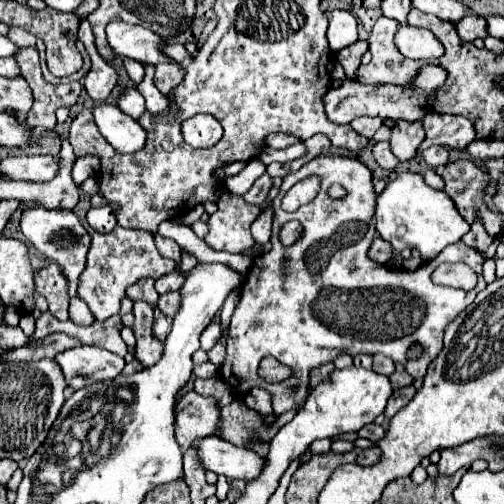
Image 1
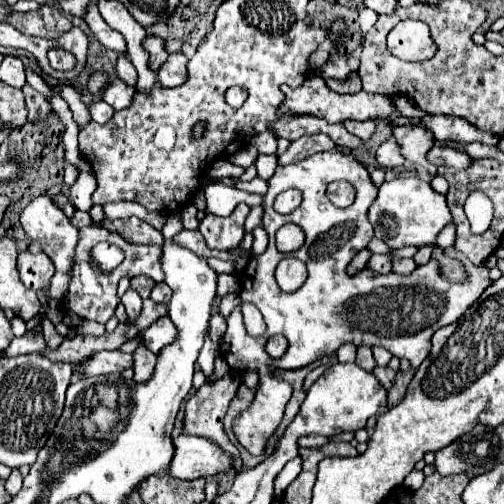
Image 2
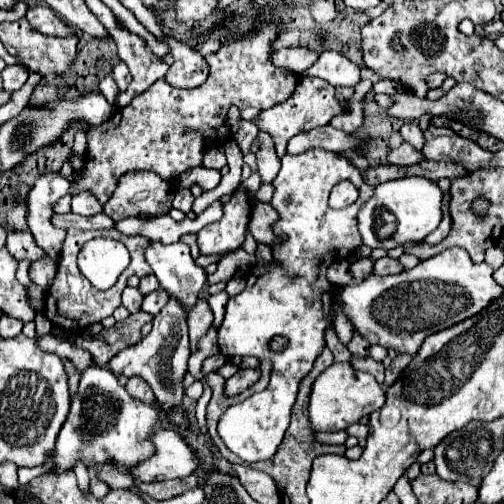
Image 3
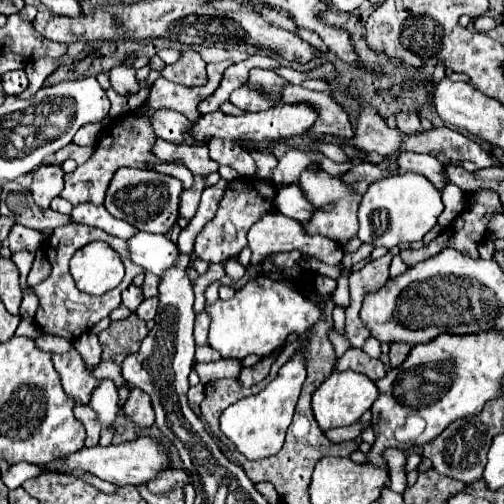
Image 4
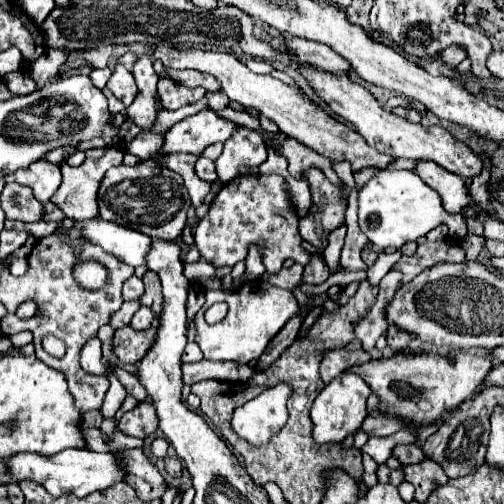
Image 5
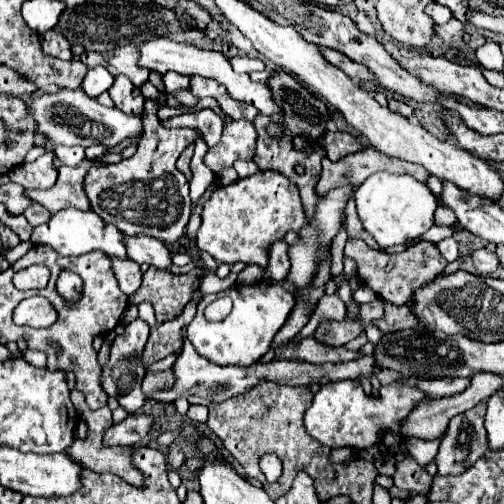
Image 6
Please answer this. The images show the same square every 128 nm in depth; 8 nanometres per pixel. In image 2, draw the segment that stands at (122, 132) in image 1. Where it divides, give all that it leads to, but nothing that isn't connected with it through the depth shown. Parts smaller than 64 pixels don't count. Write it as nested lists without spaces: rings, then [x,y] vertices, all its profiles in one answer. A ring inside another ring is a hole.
[[[96,100],[90,104],[90,116],[98,124],[106,124],[112,118],[112,114],[114,114],[114,108],[110,104],[106,104],[104,100]]]

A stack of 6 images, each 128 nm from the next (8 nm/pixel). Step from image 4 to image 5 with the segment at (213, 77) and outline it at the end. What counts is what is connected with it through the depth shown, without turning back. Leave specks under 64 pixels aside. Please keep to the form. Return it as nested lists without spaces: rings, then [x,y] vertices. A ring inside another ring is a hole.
[[[160,78],[160,98],[162,104],[168,106],[168,110],[176,110],[184,104],[198,102],[202,96],[204,96],[204,88],[186,88],[168,78]]]

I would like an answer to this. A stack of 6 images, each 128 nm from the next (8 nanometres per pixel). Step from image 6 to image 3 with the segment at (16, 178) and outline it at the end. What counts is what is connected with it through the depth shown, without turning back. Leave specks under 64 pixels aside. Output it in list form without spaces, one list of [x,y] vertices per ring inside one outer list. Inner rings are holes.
[[[46,172],[38,176],[28,194],[28,226],[30,232],[44,252],[58,260],[60,258],[60,242],[64,240],[64,230],[54,228],[50,222],[52,206],[64,194],[68,194],[70,182],[60,172]]]

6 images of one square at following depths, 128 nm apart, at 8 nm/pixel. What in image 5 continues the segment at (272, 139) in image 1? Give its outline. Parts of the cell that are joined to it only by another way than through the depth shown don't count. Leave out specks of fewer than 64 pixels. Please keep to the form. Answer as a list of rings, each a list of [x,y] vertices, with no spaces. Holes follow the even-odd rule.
[[[238,128],[216,158],[216,174],[226,184],[238,176],[240,166],[260,166],[266,160],[266,144],[256,130]]]

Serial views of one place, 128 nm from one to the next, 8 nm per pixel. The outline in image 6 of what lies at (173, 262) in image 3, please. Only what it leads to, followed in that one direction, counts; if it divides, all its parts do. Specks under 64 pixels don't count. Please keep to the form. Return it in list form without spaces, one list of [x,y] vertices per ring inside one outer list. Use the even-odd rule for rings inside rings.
[[[64,208],[56,214],[52,214],[52,218],[46,224],[36,226],[32,230],[30,242],[32,244],[48,244],[62,256],[80,256],[80,254],[86,254],[86,252],[92,252],[92,250],[102,250],[104,254],[126,258],[122,236],[124,236],[122,232],[116,232],[116,228],[112,228],[110,224],[104,224],[94,212]]]

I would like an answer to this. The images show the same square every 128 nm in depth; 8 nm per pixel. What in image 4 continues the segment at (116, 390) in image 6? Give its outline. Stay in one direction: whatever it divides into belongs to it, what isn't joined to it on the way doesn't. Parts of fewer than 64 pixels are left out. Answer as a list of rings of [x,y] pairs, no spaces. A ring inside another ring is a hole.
[[[146,298],[146,300],[138,306],[136,316],[138,316],[140,320],[148,322],[148,320],[152,320],[152,318],[156,316],[156,308],[158,308],[158,298]]]

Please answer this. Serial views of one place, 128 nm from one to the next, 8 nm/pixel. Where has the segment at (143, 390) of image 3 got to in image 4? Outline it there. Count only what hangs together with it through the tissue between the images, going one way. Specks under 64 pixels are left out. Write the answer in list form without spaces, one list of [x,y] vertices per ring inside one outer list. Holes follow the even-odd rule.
[[[132,388],[128,402],[124,404],[124,416],[140,428],[152,426],[154,424],[154,412],[152,412],[152,404],[148,400],[148,394],[140,392],[138,388]]]

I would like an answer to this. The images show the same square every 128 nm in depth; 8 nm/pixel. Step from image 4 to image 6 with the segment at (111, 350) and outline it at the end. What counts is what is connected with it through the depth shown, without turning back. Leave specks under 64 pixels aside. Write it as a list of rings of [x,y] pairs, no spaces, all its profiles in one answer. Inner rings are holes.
[[[190,301],[184,306],[180,316],[156,326],[150,332],[150,338],[148,338],[148,344],[144,348],[144,356],[142,356],[144,366],[148,366],[152,362],[158,362],[158,360],[162,360],[162,358],[166,358],[170,354],[178,354],[182,350],[182,344],[184,344],[182,328],[192,322],[196,310],[196,302]]]

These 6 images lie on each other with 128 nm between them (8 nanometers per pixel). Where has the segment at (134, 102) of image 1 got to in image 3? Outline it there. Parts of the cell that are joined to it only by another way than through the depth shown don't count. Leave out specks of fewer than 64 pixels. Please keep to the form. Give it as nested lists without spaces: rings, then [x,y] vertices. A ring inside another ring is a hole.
[[[106,76],[104,80],[100,80],[100,92],[104,94],[104,98],[114,104],[114,98],[118,94],[118,88],[116,88],[116,82],[112,80],[112,76]]]

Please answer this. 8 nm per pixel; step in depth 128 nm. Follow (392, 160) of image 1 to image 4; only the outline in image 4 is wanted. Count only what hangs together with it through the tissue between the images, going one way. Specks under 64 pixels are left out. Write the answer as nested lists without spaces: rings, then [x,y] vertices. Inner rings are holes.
[[[400,154],[398,156],[398,164],[400,170],[404,172],[414,172],[414,174],[422,174],[424,178],[428,178],[438,190],[444,190],[444,186],[448,184],[448,176],[446,176],[446,168],[444,164],[440,164],[434,156],[430,154]]]

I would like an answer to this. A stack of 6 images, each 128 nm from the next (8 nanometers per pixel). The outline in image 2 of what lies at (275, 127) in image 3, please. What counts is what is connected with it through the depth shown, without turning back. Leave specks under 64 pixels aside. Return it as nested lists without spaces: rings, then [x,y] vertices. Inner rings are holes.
[[[310,74],[302,86],[298,88],[286,88],[286,98],[280,104],[278,114],[292,114],[292,116],[316,116],[316,118],[324,118],[324,120],[368,120],[368,118],[388,118],[390,114],[394,114],[394,104],[388,96],[380,96],[380,94],[370,94],[370,92],[356,92],[356,94],[338,94],[334,90],[330,90],[326,86],[326,80]],[[274,154],[274,156],[260,156],[260,158],[256,160],[256,168],[258,168],[258,176],[260,176],[260,178],[268,180],[268,178],[272,176],[272,172],[274,172],[276,166],[278,166],[276,158],[278,158],[278,156]]]

